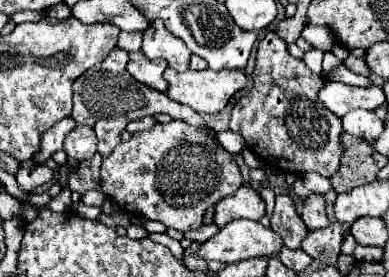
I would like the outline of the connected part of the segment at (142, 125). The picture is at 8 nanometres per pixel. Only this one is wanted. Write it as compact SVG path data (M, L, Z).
M142 117L142 119L136 119L136 121L128 123L126 131L130 131L130 133L136 133L136 131L144 131L144 129L150 129L154 123L156 123L156 121L154 121L154 117Z

